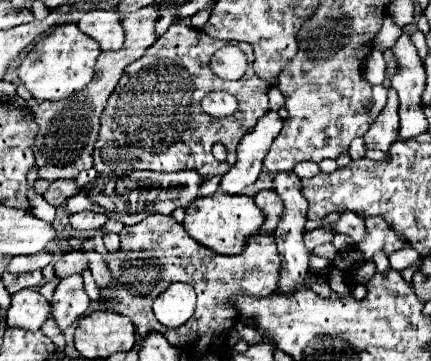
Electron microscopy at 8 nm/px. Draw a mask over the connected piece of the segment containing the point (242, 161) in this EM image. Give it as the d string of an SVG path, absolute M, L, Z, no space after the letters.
M267 112L265 116L259 118L257 126L241 138L237 148L237 162L221 178L219 192L235 196L257 180L267 150L273 144L275 136L279 136L281 128L283 128L283 120L277 112Z

